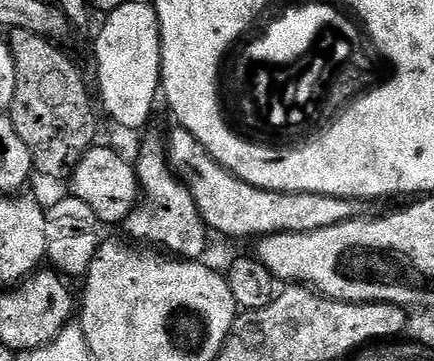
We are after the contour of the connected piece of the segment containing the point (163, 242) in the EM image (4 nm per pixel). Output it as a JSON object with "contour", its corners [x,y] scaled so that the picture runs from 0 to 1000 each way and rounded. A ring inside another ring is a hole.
{"contour":[[[357,377],[334,380],[306,463],[320,493],[325,562],[279,612],[281,651],[313,679],[346,681],[403,715],[465,723],[477,698],[482,634],[445,560],[445,537],[435,537],[422,501],[396,476],[378,391]]]}

